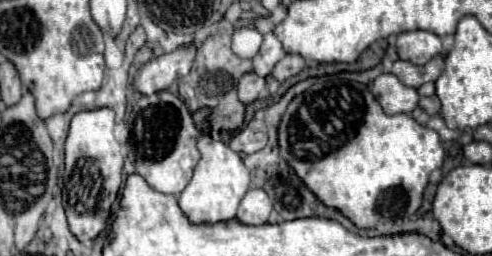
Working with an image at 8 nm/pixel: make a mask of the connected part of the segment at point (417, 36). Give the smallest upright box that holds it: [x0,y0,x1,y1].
[397,31,443,65]

